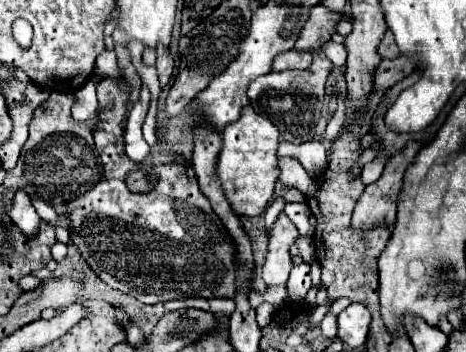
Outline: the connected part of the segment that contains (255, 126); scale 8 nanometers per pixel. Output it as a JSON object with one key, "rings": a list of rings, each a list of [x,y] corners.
{"rings":[[[246,106],[238,118],[222,132],[222,150],[216,160],[216,178],[222,184],[224,196],[238,216],[260,216],[272,198],[278,178],[276,148],[280,142],[278,128],[268,118],[256,114],[252,106]]]}

